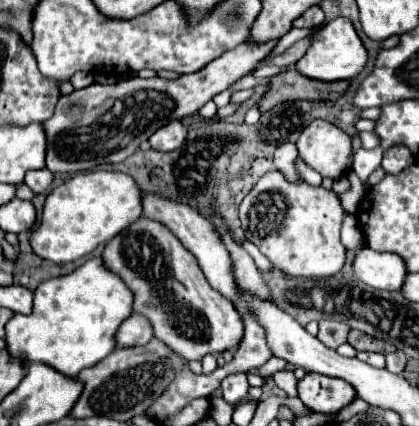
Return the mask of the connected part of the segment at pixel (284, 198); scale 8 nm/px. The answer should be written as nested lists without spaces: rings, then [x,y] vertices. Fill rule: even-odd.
[[[279,170],[261,176],[239,206],[239,218],[247,240],[279,270],[301,278],[325,278],[341,272],[347,250],[339,242],[339,232],[345,214],[335,190],[323,186],[313,188],[305,180],[287,182]]]

